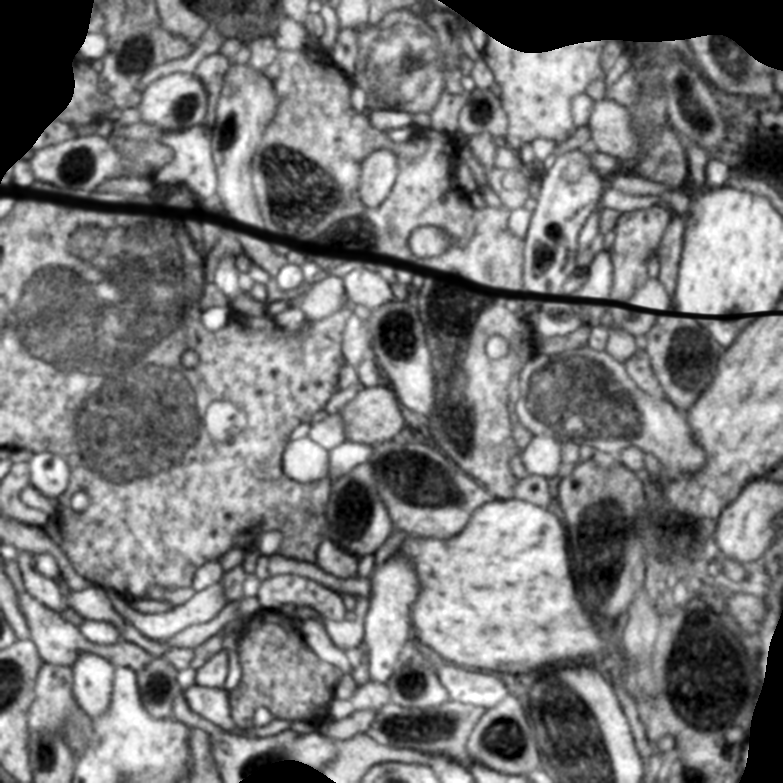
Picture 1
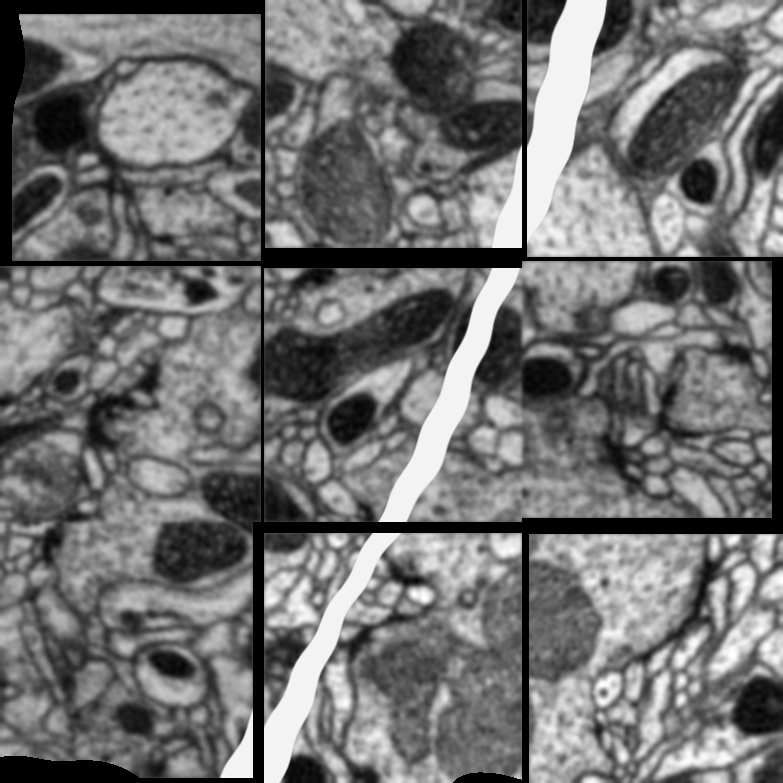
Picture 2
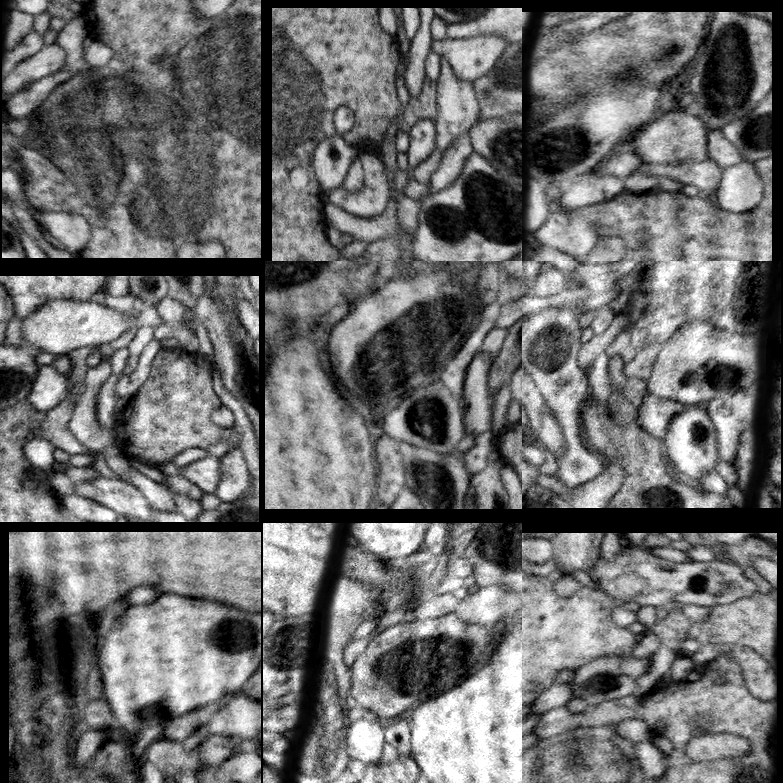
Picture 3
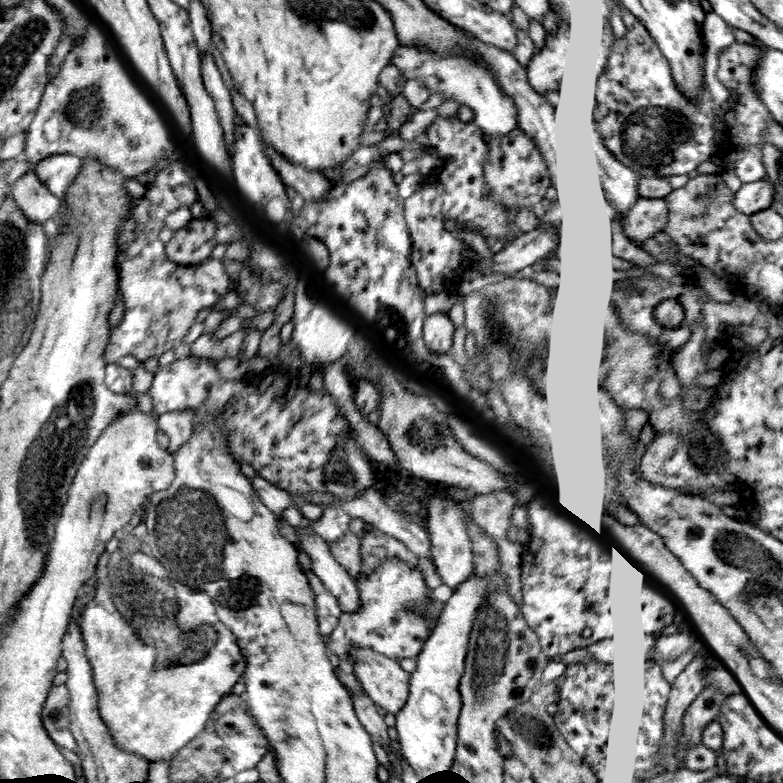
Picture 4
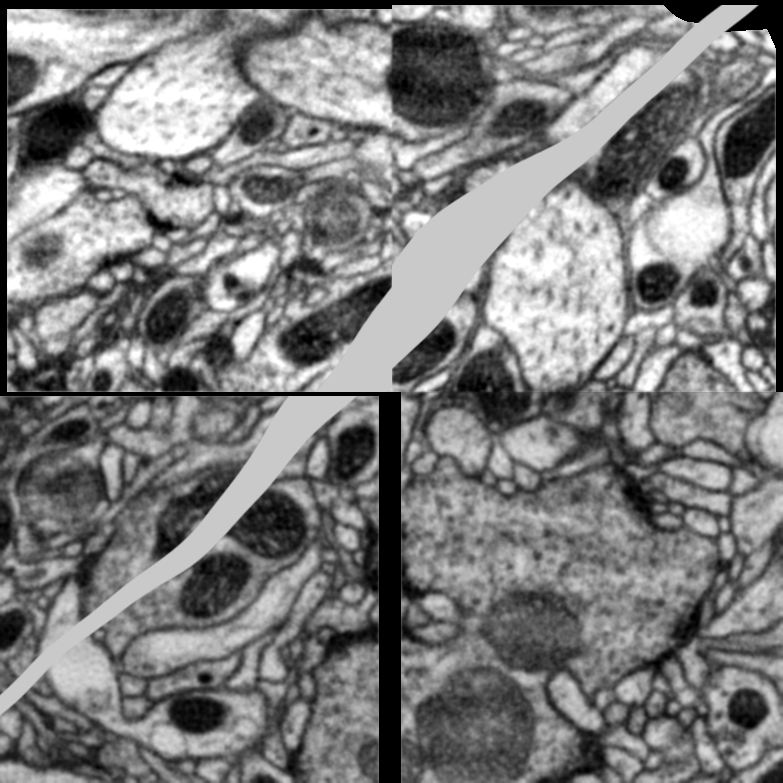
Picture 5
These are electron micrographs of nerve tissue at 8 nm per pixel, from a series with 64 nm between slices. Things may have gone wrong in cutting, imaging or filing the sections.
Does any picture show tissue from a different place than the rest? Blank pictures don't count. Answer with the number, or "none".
4

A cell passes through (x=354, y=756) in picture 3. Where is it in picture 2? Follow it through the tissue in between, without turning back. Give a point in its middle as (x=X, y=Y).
(x=422, y=209)

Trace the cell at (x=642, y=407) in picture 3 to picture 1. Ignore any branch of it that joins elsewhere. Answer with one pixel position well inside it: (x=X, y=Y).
(x=211, y=70)

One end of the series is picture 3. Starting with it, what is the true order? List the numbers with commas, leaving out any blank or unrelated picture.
3, 1, 2, 5

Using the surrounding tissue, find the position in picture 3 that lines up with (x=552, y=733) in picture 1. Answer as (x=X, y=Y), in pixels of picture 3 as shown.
(x=402, y=379)

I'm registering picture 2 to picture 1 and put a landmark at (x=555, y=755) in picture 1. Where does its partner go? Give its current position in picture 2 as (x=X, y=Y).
(x=698, y=127)

